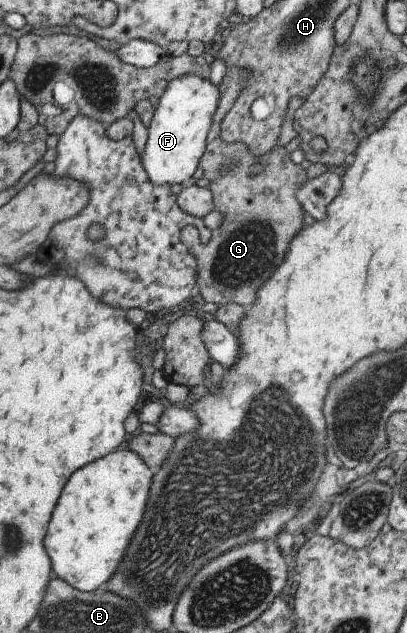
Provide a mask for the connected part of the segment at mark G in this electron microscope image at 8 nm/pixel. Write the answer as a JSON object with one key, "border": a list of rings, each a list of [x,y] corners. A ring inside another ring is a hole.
{"border":[[[227,67],[218,84],[218,107],[196,168],[201,170],[202,178],[208,180],[214,210],[221,214],[222,220],[217,228],[210,230],[206,245],[189,246],[197,258],[195,289],[204,302],[216,305],[237,303],[245,308],[253,304],[257,287],[281,264],[291,237],[304,226],[301,219],[303,210],[295,191],[306,179],[305,171],[291,161],[284,146],[275,144],[267,152],[254,157],[245,143],[221,140],[222,112],[232,107],[247,78],[245,69]],[[253,164],[261,166],[258,174],[249,171]]]}

